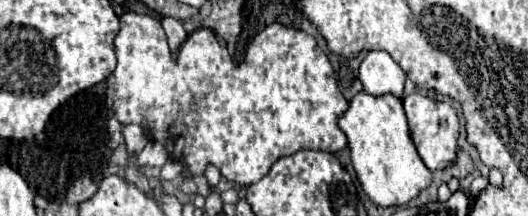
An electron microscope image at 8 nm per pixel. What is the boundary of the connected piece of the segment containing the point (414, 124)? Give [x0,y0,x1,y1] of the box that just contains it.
[402,92,460,170]

